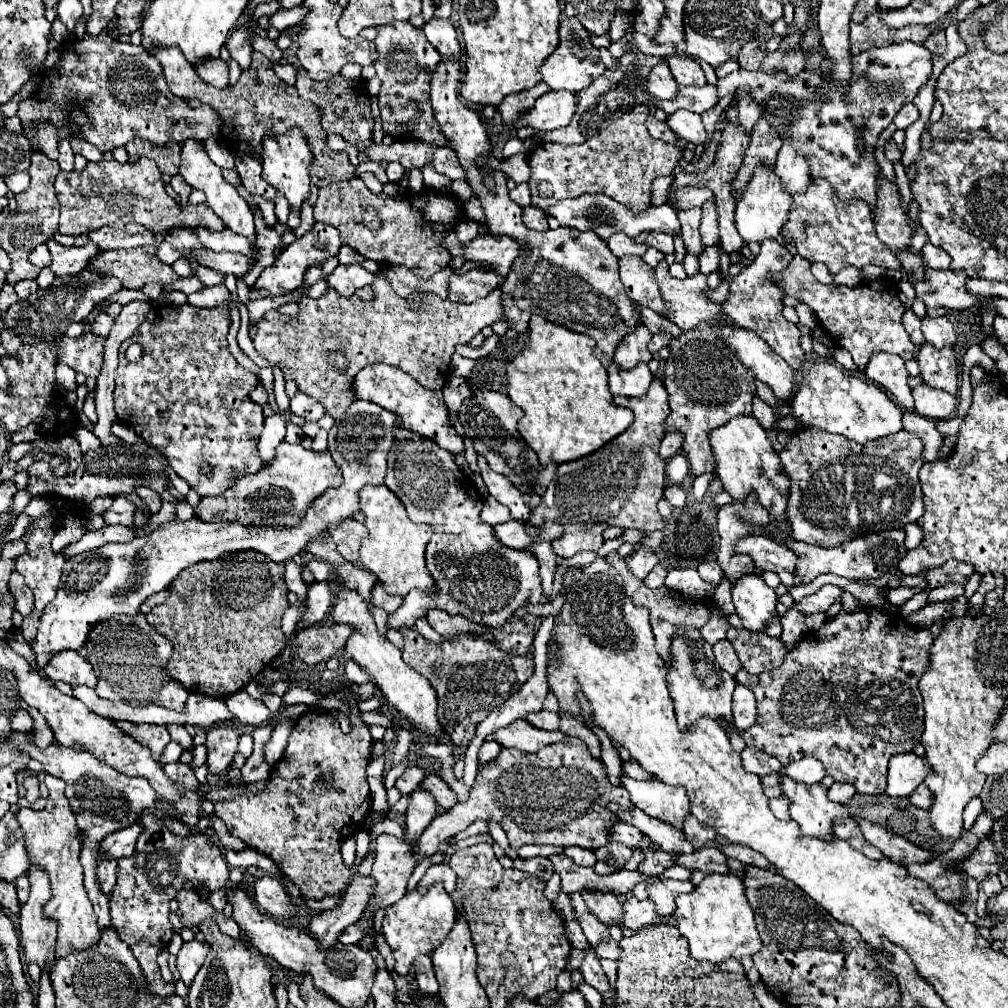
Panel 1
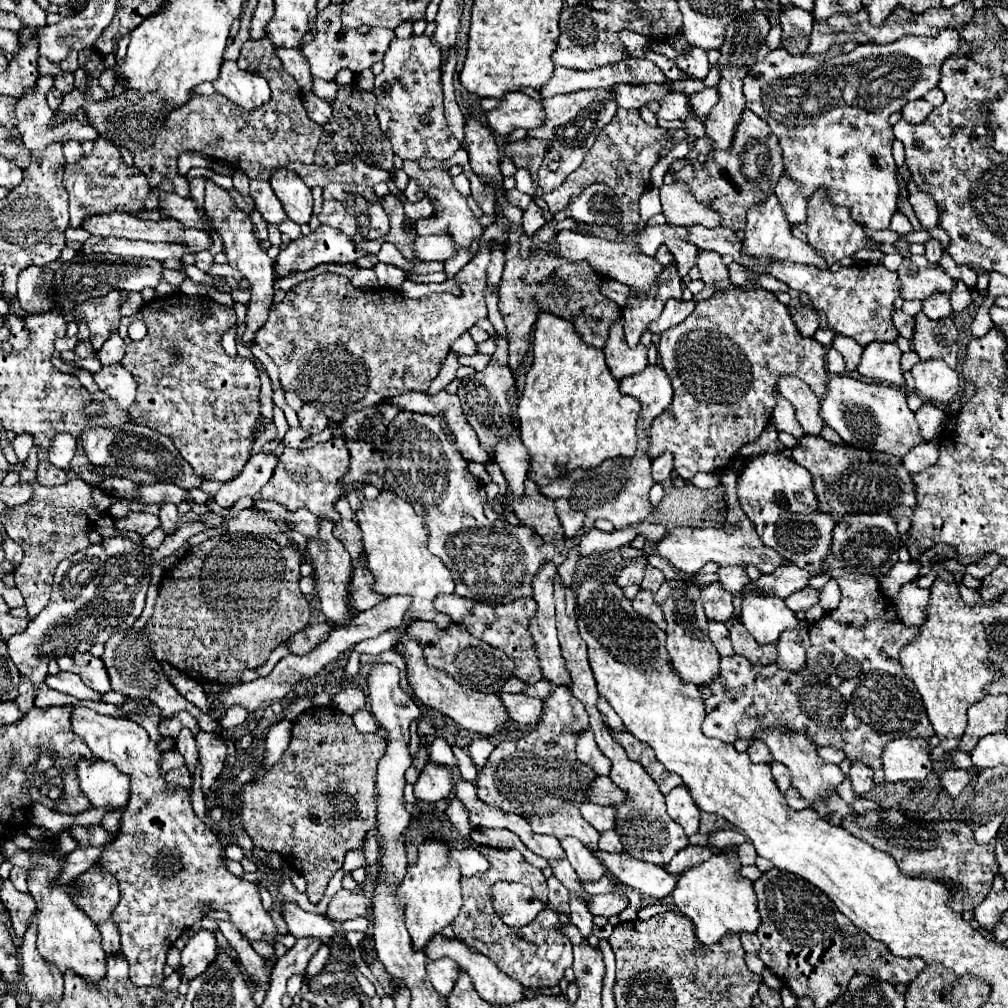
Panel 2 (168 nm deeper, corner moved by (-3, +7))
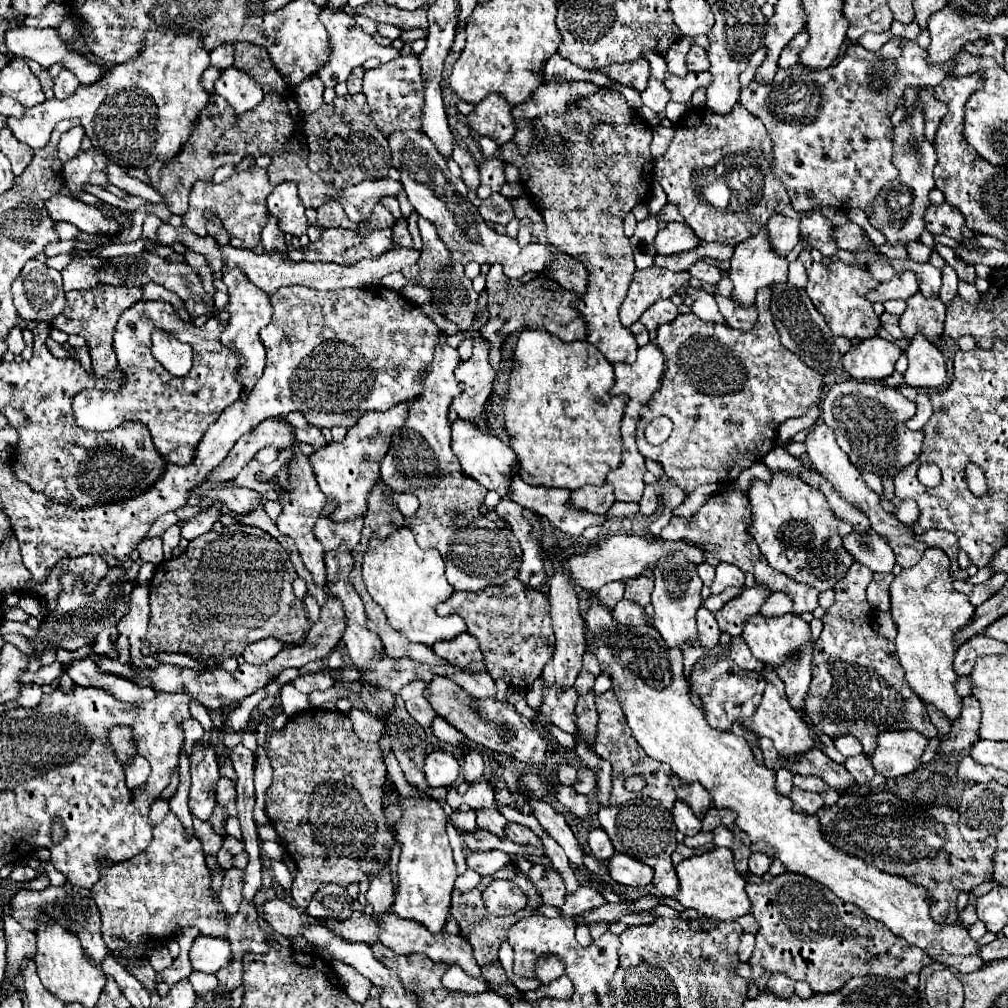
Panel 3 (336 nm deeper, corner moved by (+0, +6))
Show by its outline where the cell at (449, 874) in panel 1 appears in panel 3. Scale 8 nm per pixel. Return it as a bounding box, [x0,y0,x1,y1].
[467,851,511,875]

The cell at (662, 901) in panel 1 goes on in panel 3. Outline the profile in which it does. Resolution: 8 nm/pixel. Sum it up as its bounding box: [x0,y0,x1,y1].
[611,853,653,887]

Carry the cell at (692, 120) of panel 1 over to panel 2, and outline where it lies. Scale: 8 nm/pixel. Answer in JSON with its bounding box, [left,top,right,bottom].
[656,92,692,120]

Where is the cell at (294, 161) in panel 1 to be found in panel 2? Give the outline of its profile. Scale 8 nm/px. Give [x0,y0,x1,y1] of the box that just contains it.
[270,168,312,224]

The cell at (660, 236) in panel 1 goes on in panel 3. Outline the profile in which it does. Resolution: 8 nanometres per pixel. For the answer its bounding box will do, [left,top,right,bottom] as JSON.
[687,259,721,285]

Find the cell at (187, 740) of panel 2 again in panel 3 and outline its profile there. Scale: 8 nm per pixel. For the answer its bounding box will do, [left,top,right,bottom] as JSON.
[171,749,193,831]

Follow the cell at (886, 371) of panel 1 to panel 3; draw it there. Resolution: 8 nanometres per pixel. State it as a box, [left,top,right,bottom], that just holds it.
[843,337,901,381]

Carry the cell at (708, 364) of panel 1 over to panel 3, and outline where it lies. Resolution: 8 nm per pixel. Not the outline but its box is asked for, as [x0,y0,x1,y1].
[637,287,823,491]

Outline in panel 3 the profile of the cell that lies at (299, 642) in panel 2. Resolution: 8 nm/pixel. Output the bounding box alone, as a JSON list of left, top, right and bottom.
[243,637,287,665]

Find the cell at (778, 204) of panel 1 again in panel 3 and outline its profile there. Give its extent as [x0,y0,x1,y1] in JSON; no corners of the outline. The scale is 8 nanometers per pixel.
[729,227,789,305]

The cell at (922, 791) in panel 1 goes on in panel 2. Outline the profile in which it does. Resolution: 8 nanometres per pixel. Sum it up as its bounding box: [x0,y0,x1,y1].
[940,768,980,798]

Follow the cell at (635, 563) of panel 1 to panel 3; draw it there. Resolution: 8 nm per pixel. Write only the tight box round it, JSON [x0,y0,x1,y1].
[597,581,625,609]

